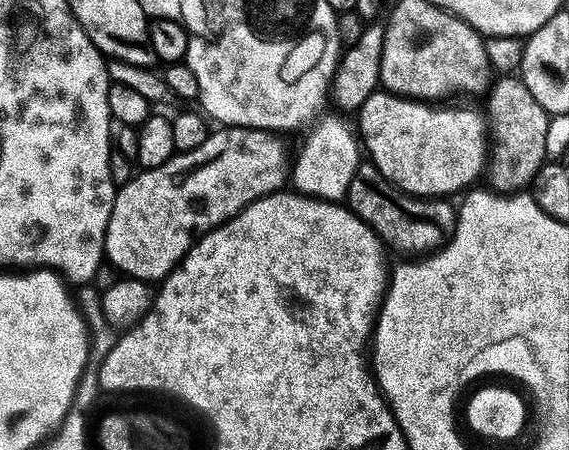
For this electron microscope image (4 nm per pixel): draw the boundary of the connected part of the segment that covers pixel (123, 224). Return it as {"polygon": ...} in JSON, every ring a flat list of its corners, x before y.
{"polygon":[[222,126,210,133,199,149,178,151,163,161,163,165,138,170,127,185,117,188,111,217,107,221,105,259,109,267,131,279,165,279,208,231,214,231,220,223,226,223,255,200,282,190,291,167,288,162,285,164,285,147,277,139,280,138,271,131]]}

